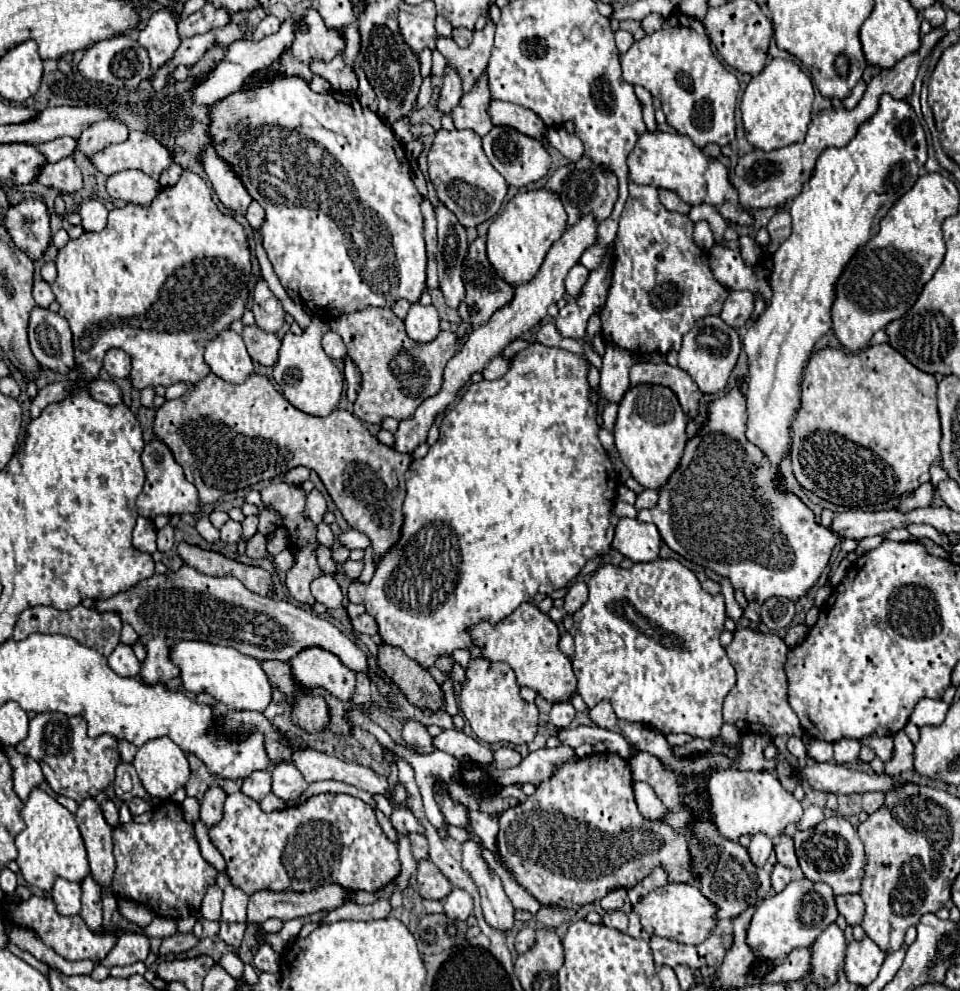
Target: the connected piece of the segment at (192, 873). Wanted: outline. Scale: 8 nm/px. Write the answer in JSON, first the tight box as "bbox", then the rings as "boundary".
{"bbox":[113,801,217,919],"boundary":[[[163,801],[153,809],[153,819],[145,825],[129,821],[113,829],[115,875],[113,893],[145,905],[157,917],[181,919],[195,915],[205,891],[215,883],[217,871],[199,853],[193,827],[183,819],[183,811],[173,801]]]}

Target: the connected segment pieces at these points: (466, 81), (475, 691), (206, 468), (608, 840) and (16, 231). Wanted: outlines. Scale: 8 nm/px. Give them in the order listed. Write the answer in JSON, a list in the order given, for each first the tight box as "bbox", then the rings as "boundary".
[{"bbox":[435,11,495,91],"boundary":[[[487,11],[487,25],[481,31],[473,33],[473,43],[467,49],[461,49],[451,37],[435,35],[437,51],[443,53],[443,57],[457,69],[457,73],[463,79],[463,91],[469,91],[477,77],[487,69],[491,47],[493,47],[493,35],[495,35],[495,23],[489,17]]]},{"bbox":[459,657,539,743],"boundary":[[[483,657],[471,659],[467,667],[467,683],[459,695],[463,717],[471,723],[473,733],[487,743],[531,743],[537,733],[539,711],[535,703],[527,703],[519,695],[519,685],[515,681],[515,673],[507,663],[491,663]]]},{"bbox":[153,373,411,561],"boundary":[[[209,373],[205,379],[191,385],[181,399],[165,401],[157,409],[153,431],[173,451],[175,461],[185,469],[185,477],[197,487],[201,503],[215,503],[225,493],[255,485],[261,479],[285,475],[289,469],[303,465],[319,475],[349,527],[365,533],[371,539],[375,561],[379,561],[401,535],[401,505],[405,499],[403,475],[411,465],[411,455],[399,453],[379,443],[361,425],[361,421],[345,409],[335,409],[327,417],[313,417],[293,407],[263,375],[251,375],[245,383],[233,385]]]},{"bbox":[497,753,697,907],"boundary":[[[593,753],[591,757],[561,765],[559,771],[543,781],[525,803],[505,809],[497,819],[497,853],[503,867],[507,867],[515,881],[543,905],[581,907],[601,901],[609,891],[635,887],[649,871],[653,871],[653,867],[663,867],[673,883],[697,881],[689,863],[687,837],[675,833],[665,823],[647,821],[639,813],[633,797],[629,761],[613,753]]]},{"bbox":[3,199,51,261],"boundary":[[[23,199],[5,213],[3,227],[13,243],[33,261],[41,259],[51,245],[51,215],[41,199]]]}]

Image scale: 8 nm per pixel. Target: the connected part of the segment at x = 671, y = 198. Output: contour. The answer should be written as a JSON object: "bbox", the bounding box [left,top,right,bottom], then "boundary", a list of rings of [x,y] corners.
{"bbox":[659,189,689,215],"boundary":[[[659,189],[659,197],[661,197],[661,203],[663,203],[669,211],[677,211],[677,213],[683,213],[683,215],[689,213],[689,205],[687,205],[683,199],[679,199],[673,191]]]}

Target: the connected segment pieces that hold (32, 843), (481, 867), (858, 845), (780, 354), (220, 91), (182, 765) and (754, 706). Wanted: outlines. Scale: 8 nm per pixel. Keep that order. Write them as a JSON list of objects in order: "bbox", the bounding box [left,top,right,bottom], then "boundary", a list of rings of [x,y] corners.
[{"bbox":[15,787,89,891],"boundary":[[[39,787],[33,789],[29,801],[21,811],[21,817],[25,821],[25,829],[15,837],[15,845],[19,849],[17,865],[29,885],[51,891],[57,877],[81,883],[89,875],[87,851],[75,817],[63,805],[59,805],[57,799],[53,799]]]},{"bbox":[463,843,515,931],"boundary":[[[463,843],[463,869],[467,869],[481,893],[485,921],[497,931],[509,931],[515,925],[515,909],[501,887],[501,879],[489,869],[475,843]]]},{"bbox":[793,815,865,895],"boundary":[[[833,815],[813,829],[795,831],[793,841],[795,841],[799,865],[807,879],[823,881],[831,885],[835,895],[859,893],[861,879],[865,875],[865,853],[863,853],[863,843],[857,837],[857,831],[845,817]]]},{"bbox":[743,95,927,471],"boundary":[[[881,95],[879,109],[873,119],[867,119],[857,129],[857,135],[845,147],[825,149],[815,165],[809,181],[805,181],[799,197],[789,205],[789,215],[793,221],[791,237],[781,243],[773,253],[773,275],[769,279],[773,289],[771,307],[753,323],[753,327],[743,337],[743,349],[749,357],[749,381],[745,387],[747,397],[747,439],[757,445],[773,463],[777,471],[781,457],[791,443],[791,421],[795,419],[801,405],[801,371],[819,341],[831,329],[831,305],[833,289],[843,267],[849,263],[853,253],[865,245],[879,231],[879,221],[895,205],[895,201],[913,187],[919,177],[921,167],[927,161],[927,141],[925,131],[907,101],[897,101],[891,95]]]},{"bbox":[193,17,305,105],"boundary":[[[295,17],[295,19],[283,21],[283,23],[281,23],[281,29],[279,29],[277,33],[273,33],[273,35],[269,35],[269,37],[257,41],[257,43],[255,43],[255,41],[247,41],[247,39],[241,39],[241,41],[231,43],[225,59],[217,65],[217,69],[209,73],[207,81],[203,81],[199,87],[195,87],[195,91],[193,91],[193,101],[195,101],[195,103],[201,103],[201,105],[213,105],[213,103],[225,99],[225,95],[231,95],[233,91],[239,91],[239,89],[243,87],[243,83],[245,83],[249,77],[255,75],[257,69],[271,67],[271,65],[277,61],[277,57],[279,57],[287,47],[291,47],[291,41],[293,41],[293,37],[295,37],[295,35],[293,35],[295,25],[299,25],[301,29],[305,29],[305,27],[299,23],[299,19]]]},{"bbox":[133,737,191,799],"boundary":[[[157,737],[141,745],[133,765],[147,793],[161,799],[183,787],[191,773],[187,755],[169,737]]]},{"bbox":[723,629,803,737],"boundary":[[[737,629],[733,633],[733,641],[725,647],[725,651],[735,667],[737,683],[723,703],[725,723],[735,725],[741,733],[757,731],[769,737],[803,735],[799,719],[787,703],[787,677],[783,669],[787,661],[787,649],[789,647],[785,641],[771,633],[757,633],[753,629]]]}]

